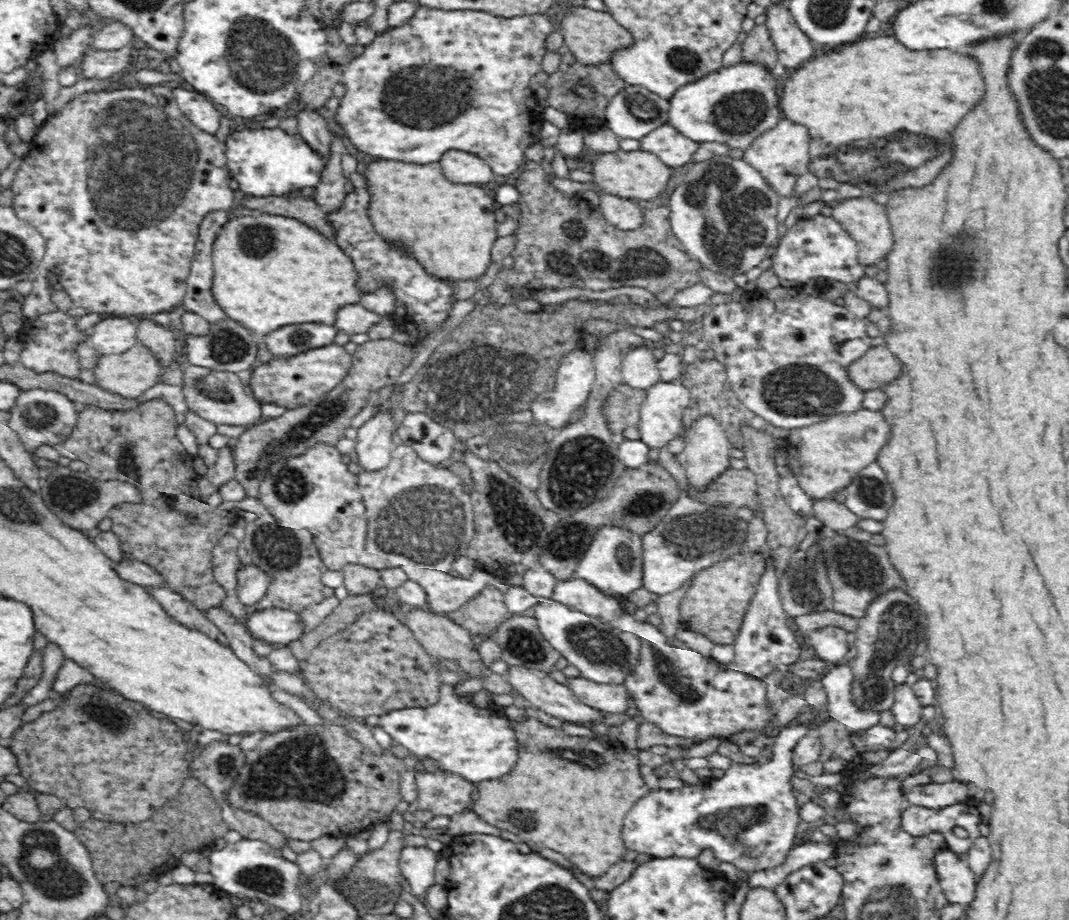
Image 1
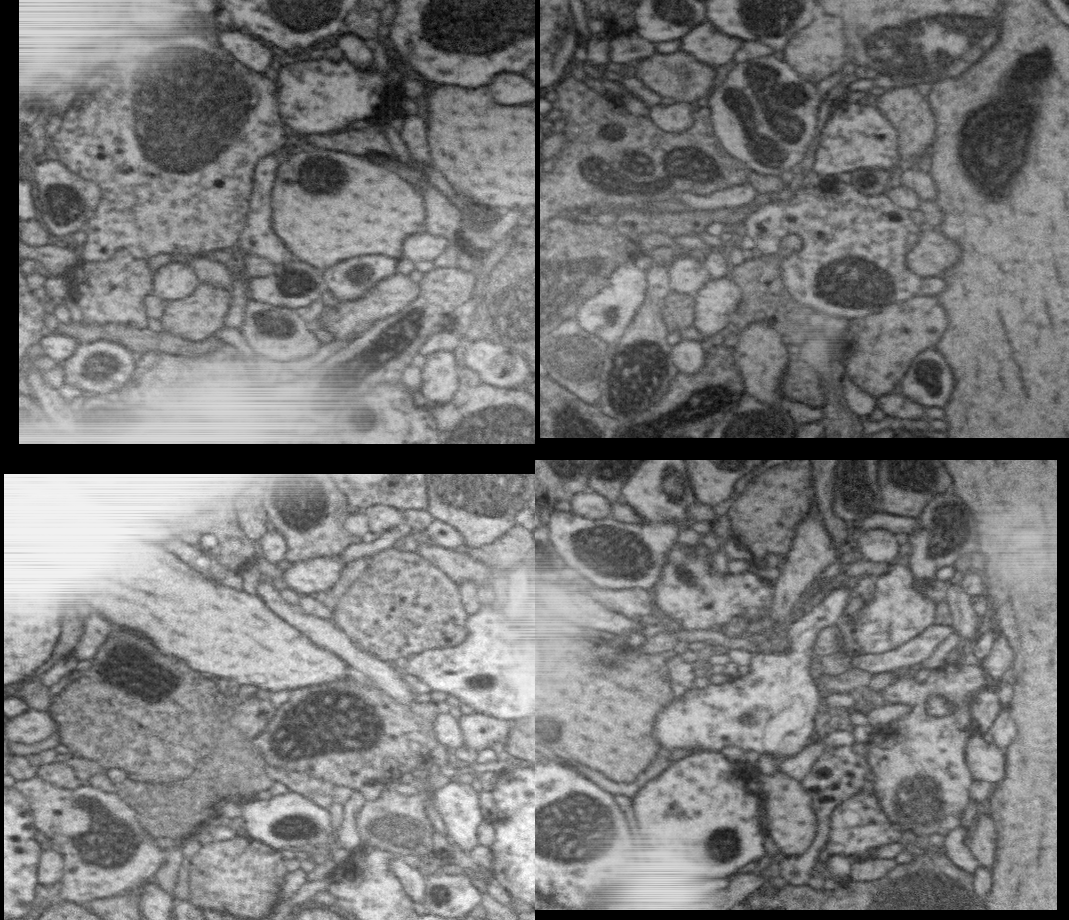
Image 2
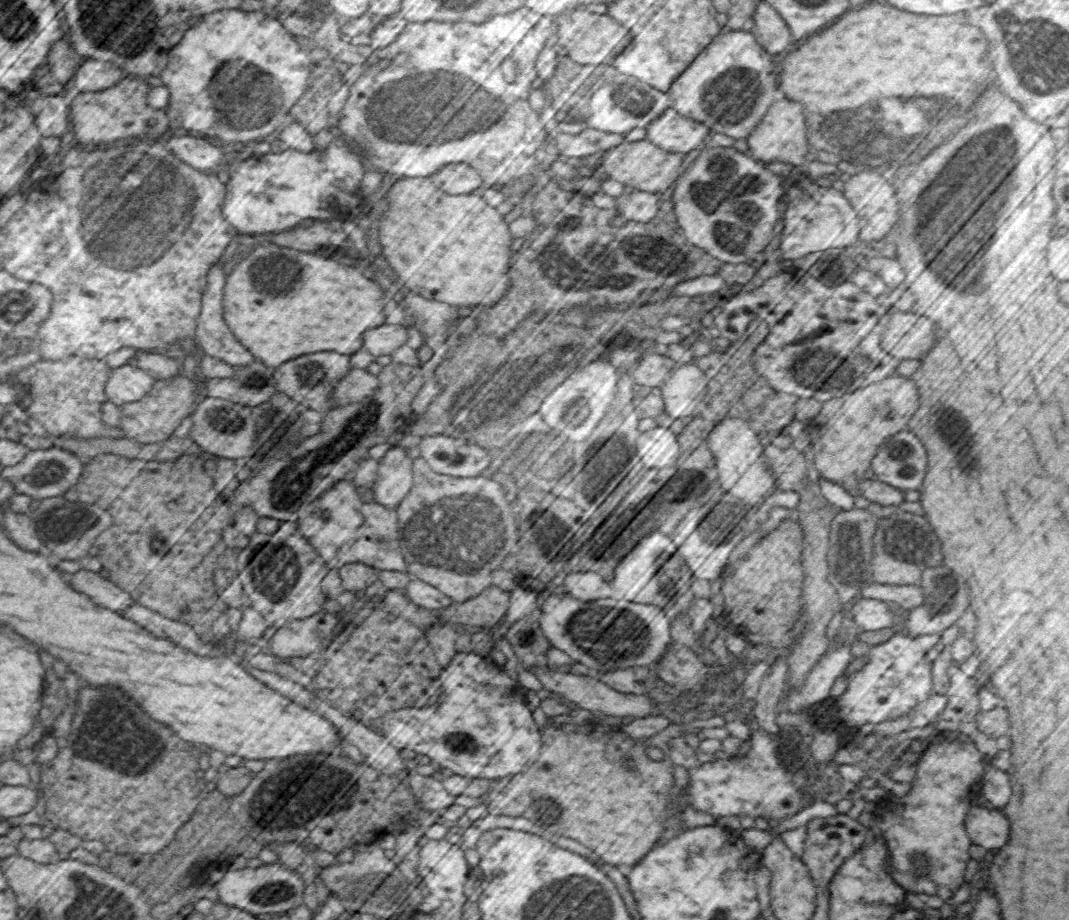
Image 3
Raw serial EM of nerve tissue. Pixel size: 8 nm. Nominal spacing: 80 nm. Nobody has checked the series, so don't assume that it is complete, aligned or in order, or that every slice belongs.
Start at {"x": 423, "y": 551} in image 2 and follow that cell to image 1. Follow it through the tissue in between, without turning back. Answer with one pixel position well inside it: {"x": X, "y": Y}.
{"x": 438, "y": 634}

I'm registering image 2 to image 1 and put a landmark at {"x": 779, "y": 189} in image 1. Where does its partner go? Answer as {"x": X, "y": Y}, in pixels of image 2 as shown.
{"x": 818, "y": 82}

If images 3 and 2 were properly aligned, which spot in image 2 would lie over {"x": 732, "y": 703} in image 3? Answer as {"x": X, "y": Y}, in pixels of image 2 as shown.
{"x": 735, "y": 628}

